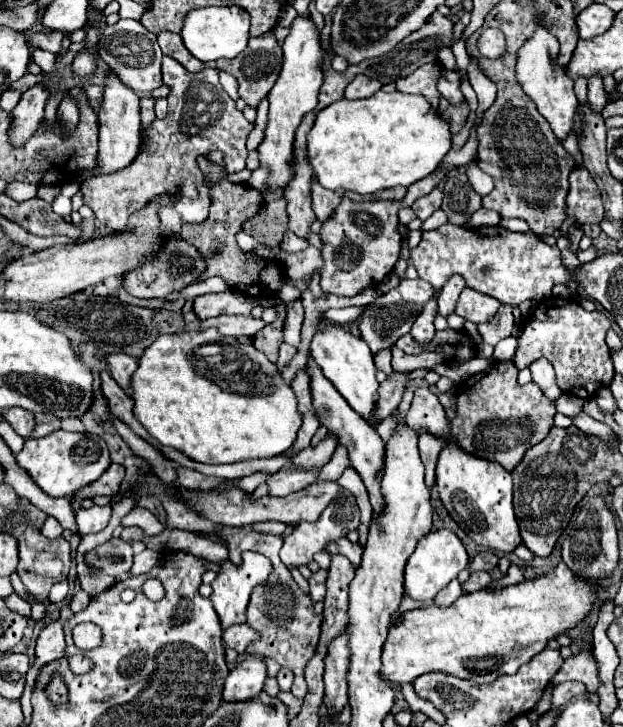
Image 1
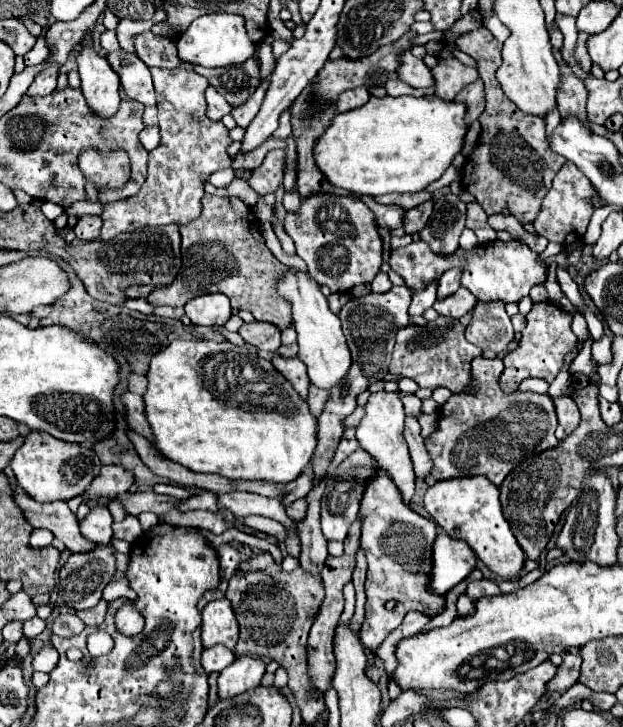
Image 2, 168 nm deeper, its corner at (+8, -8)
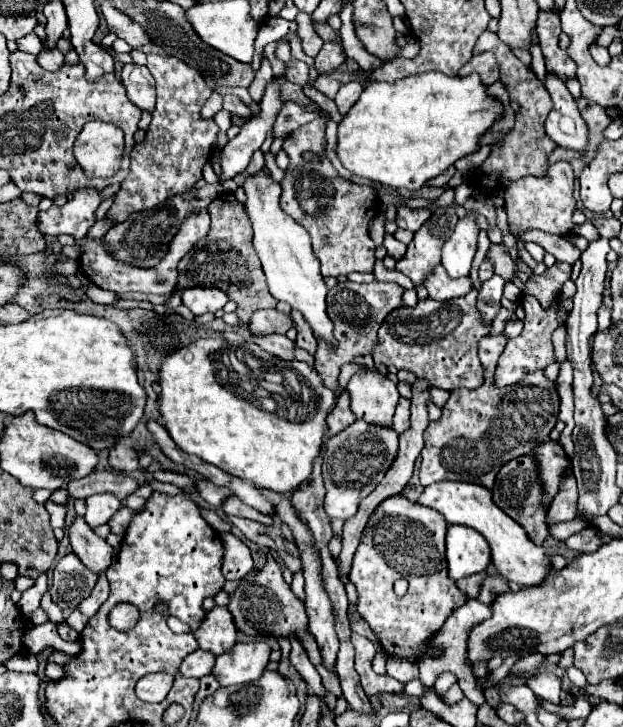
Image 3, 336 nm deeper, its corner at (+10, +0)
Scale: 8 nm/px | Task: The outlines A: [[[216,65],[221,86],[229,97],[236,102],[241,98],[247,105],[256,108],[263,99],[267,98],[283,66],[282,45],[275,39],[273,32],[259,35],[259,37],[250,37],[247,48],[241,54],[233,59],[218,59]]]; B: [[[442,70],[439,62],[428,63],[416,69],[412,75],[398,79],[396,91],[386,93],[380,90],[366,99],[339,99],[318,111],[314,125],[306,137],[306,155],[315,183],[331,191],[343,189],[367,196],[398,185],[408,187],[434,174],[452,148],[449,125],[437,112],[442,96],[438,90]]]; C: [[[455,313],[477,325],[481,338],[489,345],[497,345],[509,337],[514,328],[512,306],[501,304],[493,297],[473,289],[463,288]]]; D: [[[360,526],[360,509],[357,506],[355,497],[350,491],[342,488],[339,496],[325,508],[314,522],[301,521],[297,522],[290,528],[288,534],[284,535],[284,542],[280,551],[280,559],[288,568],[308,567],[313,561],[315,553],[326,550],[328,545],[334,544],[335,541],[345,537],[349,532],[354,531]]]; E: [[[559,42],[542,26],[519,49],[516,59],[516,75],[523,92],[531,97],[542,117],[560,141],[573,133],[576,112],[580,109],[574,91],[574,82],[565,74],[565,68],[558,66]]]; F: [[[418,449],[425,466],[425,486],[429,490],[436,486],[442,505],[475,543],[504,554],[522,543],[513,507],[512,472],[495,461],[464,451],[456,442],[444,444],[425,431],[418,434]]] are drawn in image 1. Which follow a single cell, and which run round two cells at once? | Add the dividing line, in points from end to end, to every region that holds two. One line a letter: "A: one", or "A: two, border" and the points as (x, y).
A: two, border (219, 71), (229, 72), (236, 79), (238, 95), (240, 97)
B: two, border (396, 90), (419, 94), (436, 111)
C: two, border (502, 304), (489, 320), (477, 325)
D: one
E: one
F: two, border (444, 444), (436, 460), (435, 485)

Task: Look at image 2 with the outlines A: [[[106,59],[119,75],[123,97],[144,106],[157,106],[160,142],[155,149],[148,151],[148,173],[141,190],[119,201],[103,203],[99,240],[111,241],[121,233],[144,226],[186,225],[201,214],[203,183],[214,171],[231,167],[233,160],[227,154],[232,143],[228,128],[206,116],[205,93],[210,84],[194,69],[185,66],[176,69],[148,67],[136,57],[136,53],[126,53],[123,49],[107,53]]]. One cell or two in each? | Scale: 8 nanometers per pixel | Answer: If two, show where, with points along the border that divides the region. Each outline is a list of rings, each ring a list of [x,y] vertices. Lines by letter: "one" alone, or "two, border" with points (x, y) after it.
A: two, border (150, 67), (148, 71), (155, 91), (156, 105)

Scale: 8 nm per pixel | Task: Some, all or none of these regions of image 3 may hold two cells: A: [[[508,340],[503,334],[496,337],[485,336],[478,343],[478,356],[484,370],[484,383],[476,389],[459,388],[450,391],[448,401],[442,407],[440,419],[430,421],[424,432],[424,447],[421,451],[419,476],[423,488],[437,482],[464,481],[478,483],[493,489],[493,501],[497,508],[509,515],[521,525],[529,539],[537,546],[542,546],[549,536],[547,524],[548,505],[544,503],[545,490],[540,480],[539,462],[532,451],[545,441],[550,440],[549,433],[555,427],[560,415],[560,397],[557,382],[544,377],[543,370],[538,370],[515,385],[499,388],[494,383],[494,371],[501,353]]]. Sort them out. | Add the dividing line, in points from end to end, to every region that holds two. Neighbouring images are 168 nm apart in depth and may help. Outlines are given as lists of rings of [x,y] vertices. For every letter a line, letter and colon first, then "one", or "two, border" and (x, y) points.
A: two, border (531, 454), (519, 455), (506, 462), (497, 471), (493, 488)

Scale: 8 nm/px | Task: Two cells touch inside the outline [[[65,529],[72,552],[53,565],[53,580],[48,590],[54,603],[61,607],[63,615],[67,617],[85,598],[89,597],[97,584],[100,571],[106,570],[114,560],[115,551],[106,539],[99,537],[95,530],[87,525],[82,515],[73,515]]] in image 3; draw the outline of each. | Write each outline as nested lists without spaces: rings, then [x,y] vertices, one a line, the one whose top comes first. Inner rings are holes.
[[[73,515],[65,529],[72,552],[81,559],[86,568],[91,569],[94,574],[100,574],[100,571],[111,565],[115,556],[114,549],[106,539],[99,537],[95,530],[87,525],[84,516]]]
[[[73,552],[59,559],[53,569],[53,580],[48,590],[54,603],[61,607],[67,617],[89,597],[97,584],[98,574],[86,568]]]

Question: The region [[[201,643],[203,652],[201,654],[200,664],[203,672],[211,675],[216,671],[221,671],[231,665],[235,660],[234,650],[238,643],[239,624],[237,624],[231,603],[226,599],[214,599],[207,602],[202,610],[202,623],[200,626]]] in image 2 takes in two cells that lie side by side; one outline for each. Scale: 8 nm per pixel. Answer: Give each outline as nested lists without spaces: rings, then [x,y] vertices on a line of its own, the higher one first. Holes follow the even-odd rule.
[[[226,597],[207,602],[202,610],[200,636],[203,649],[223,645],[230,651],[235,650],[239,637],[239,624]]]
[[[217,645],[210,647],[210,649],[204,649],[201,654],[200,664],[203,672],[211,675],[216,671],[221,671],[231,665],[231,662],[235,660],[234,651],[224,648],[223,645]]]

